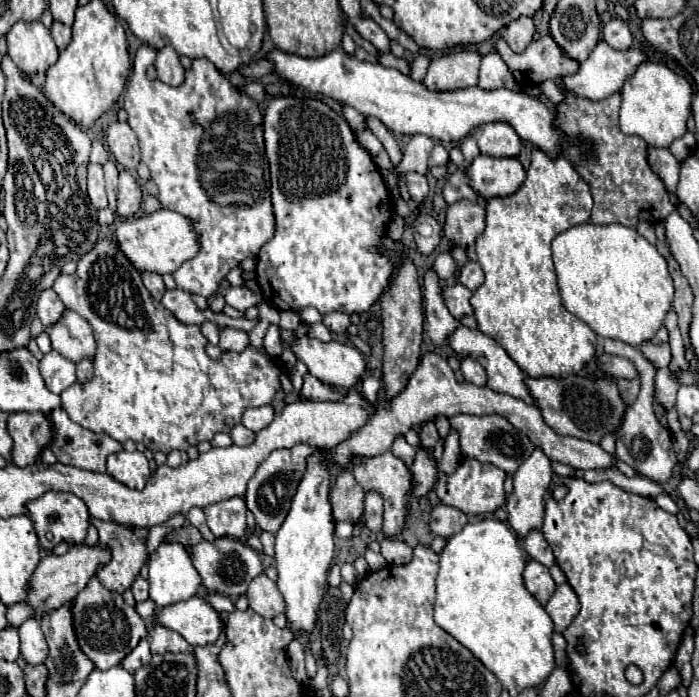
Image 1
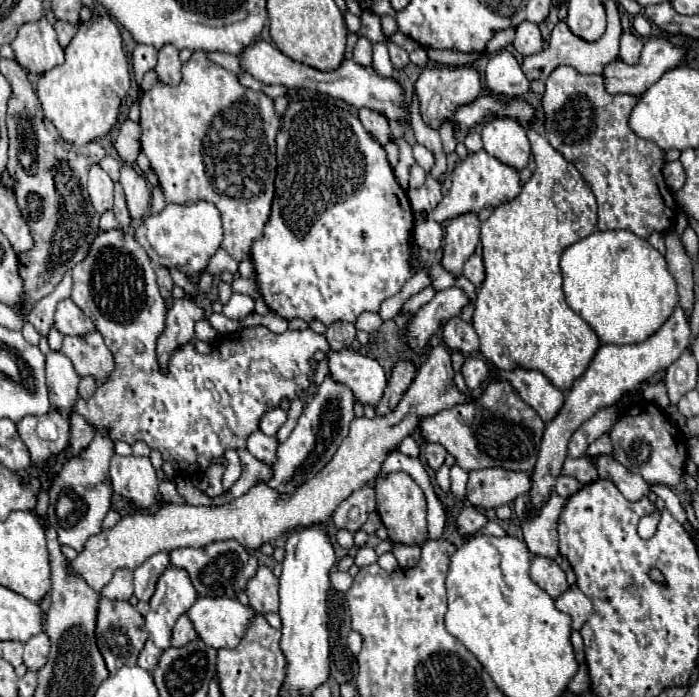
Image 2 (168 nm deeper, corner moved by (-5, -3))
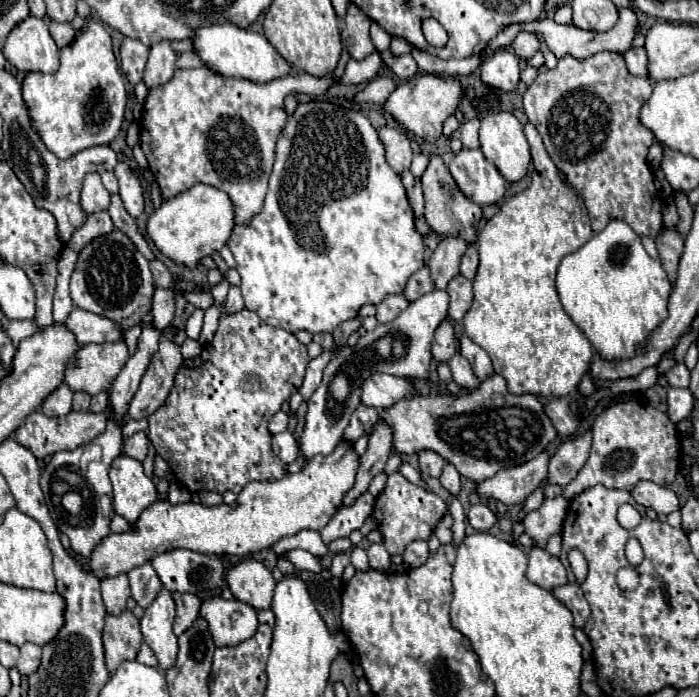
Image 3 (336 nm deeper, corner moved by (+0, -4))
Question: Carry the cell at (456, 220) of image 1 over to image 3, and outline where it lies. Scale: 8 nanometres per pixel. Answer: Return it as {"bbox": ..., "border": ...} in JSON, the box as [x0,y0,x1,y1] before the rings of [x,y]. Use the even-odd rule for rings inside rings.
{"bbox":[429,236,469,290],"border":[[[443,236],[439,240],[439,246],[429,258],[429,270],[433,276],[435,288],[439,290],[447,288],[447,284],[459,274],[459,262],[467,248],[469,244],[461,240],[461,236]]]}

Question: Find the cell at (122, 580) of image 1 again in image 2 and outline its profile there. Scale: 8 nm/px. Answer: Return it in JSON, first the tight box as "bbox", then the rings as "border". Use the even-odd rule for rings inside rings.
{"bbox":[100,569,132,601],"border":[[[118,569],[110,583],[100,591],[102,597],[112,601],[128,601],[132,597],[132,571],[130,569]]]}

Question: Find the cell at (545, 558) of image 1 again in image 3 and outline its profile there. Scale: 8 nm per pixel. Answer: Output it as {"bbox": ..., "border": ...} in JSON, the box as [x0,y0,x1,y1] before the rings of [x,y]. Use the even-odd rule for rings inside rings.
{"bbox":[523,496,569,548],"border":[[[563,496],[547,498],[539,510],[529,512],[525,516],[525,520],[523,520],[525,534],[529,534],[533,538],[537,548],[545,548],[547,540],[553,534],[561,532],[561,526],[563,526],[565,514],[567,514],[567,506],[569,506],[569,500],[565,500]]]}

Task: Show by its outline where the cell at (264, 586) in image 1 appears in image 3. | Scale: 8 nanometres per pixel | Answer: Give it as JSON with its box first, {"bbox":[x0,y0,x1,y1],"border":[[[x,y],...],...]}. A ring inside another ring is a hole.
{"bbox":[227,560,275,610],"border":[[[245,560],[227,572],[227,584],[233,596],[255,610],[271,608],[275,578],[257,560]]]}

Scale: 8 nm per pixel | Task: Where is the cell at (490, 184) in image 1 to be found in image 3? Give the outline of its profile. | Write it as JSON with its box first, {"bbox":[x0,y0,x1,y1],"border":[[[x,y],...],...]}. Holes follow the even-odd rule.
{"bbox":[449,148,507,206],"border":[[[463,148],[449,164],[449,172],[461,192],[479,206],[499,204],[505,196],[507,182],[501,172],[483,156],[481,150]]]}

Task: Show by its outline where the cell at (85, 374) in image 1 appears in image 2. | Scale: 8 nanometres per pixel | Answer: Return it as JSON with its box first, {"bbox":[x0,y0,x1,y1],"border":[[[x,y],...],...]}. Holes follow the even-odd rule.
{"bbox":[78,377,96,399],"border":[[[84,377],[84,379],[80,379],[78,395],[80,395],[82,399],[90,399],[94,393],[96,393],[96,381],[94,381],[94,377]]]}

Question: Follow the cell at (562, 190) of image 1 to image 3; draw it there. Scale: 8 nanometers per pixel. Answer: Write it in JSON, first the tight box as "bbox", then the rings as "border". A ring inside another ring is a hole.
{"bbox":[463,124,593,398],"border":[[[533,124],[525,126],[525,136],[529,140],[531,158],[535,164],[533,180],[527,190],[501,202],[497,214],[487,220],[481,234],[477,236],[481,262],[473,280],[475,300],[471,310],[463,318],[463,330],[489,354],[495,372],[507,380],[509,392],[543,394],[547,398],[569,398],[569,394],[577,390],[577,384],[583,374],[589,370],[593,346],[583,334],[583,330],[563,310],[555,290],[555,272],[559,262],[567,254],[581,248],[593,236],[593,230],[589,226],[583,196],[577,194],[571,186],[567,188],[565,176],[549,158],[543,140]]]}

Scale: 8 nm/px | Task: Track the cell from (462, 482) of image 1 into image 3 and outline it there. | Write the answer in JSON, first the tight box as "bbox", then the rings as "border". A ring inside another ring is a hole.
{"bbox":[475,452,549,506],"border":[[[541,452],[533,460],[513,466],[513,468],[503,468],[491,478],[485,478],[475,484],[475,492],[479,498],[487,500],[499,500],[507,506],[521,504],[537,486],[539,482],[547,476],[547,464],[549,464],[549,454]]]}

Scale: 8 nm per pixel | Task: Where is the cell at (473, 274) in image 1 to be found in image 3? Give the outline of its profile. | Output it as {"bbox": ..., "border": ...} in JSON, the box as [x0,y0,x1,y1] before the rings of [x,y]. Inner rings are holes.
{"bbox":[461,244,479,280],"border":[[[471,244],[461,260],[461,276],[465,276],[467,280],[473,280],[479,268],[479,256],[477,256],[477,246]]]}

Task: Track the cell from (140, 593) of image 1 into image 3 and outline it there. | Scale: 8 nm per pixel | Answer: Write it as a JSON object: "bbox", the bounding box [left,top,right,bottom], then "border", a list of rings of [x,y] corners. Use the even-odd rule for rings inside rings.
{"bbox":[129,562,161,608],"border":[[[151,562],[139,566],[139,568],[133,568],[129,574],[129,584],[131,584],[131,596],[135,598],[135,602],[143,608],[147,608],[157,592],[161,590],[161,580],[157,576],[157,572],[153,570]]]}

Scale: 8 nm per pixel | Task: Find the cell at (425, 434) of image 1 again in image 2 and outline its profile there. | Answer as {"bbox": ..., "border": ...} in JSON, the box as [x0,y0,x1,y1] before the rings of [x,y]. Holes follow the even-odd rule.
{"bbox":[424,443,446,469],"border":[[[428,443],[426,445],[426,449],[424,449],[424,453],[426,453],[426,463],[428,463],[428,467],[430,469],[440,469],[442,465],[444,465],[444,459],[446,459],[446,449],[442,447],[442,445],[436,445],[436,443]]]}

